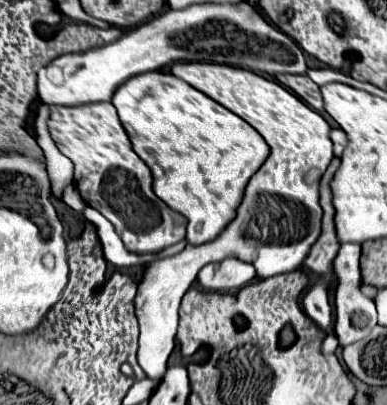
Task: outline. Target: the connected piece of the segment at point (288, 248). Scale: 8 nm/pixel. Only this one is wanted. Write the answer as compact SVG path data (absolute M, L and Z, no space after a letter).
M175 63L171 73L245 119L263 135L271 153L261 169L249 179L235 219L219 233L219 237L215 237L215 241L197 247L187 245L181 253L147 265L135 297L137 319L141 325L137 361L143 373L157 381L165 375L167 359L175 347L181 297L191 287L201 267L235 257L251 263L261 279L301 267L305 255L321 233L323 215L319 205L319 181L305 183L305 175L311 169L325 173L333 159L333 143L329 139L331 125L275 81L269 81L249 69L217 63Z

